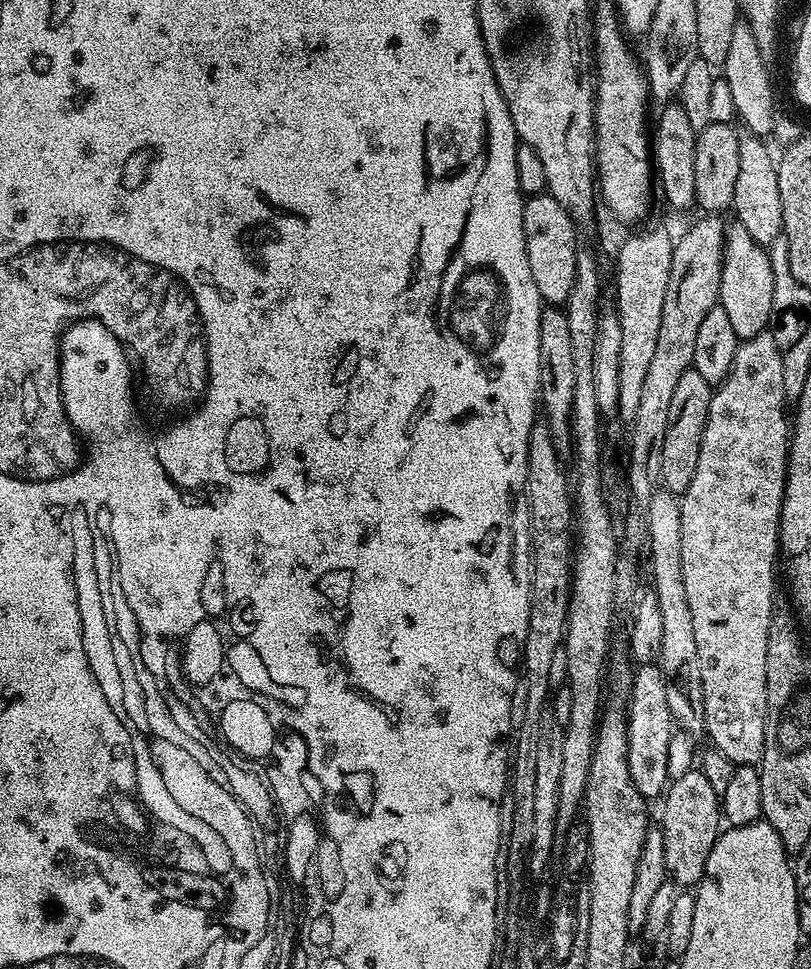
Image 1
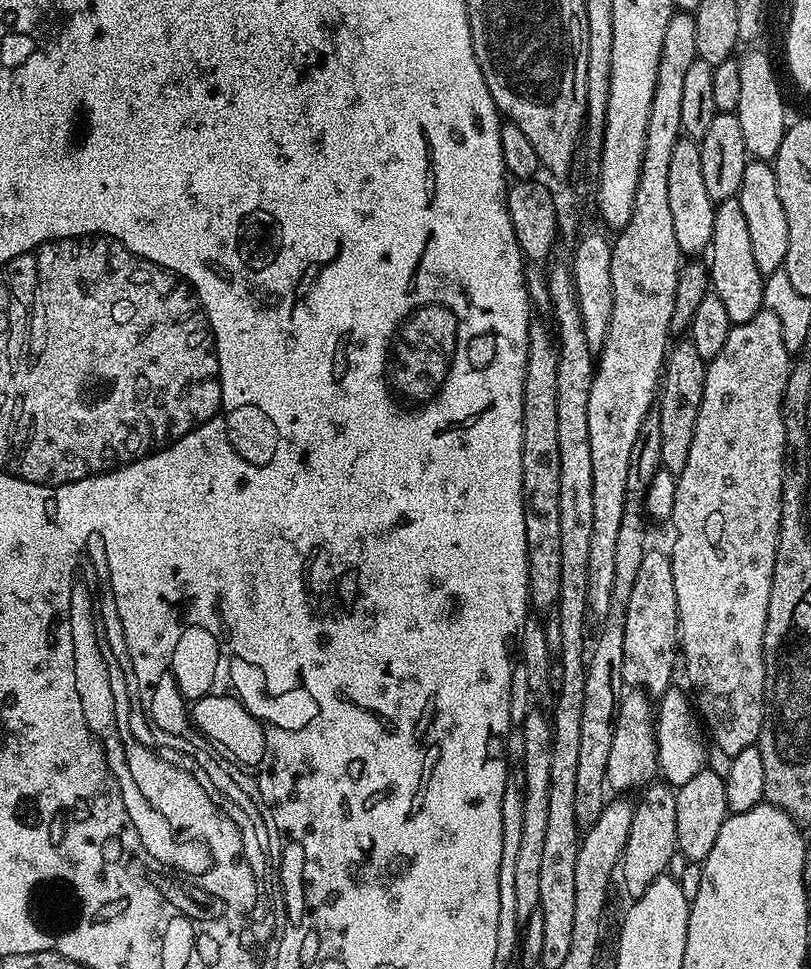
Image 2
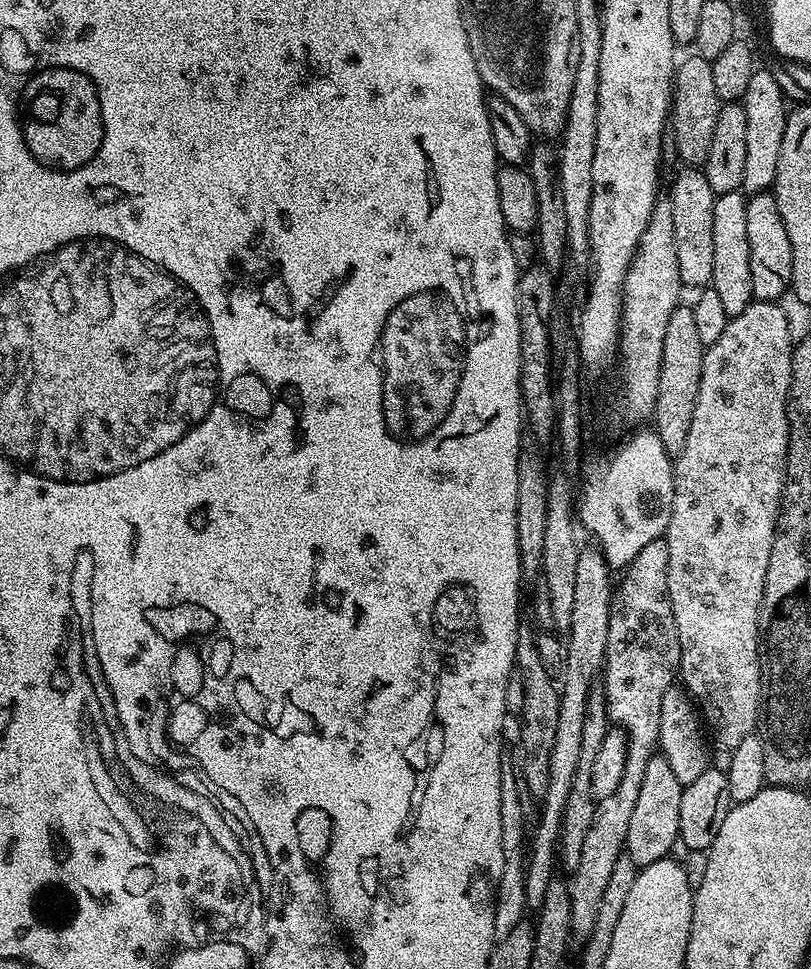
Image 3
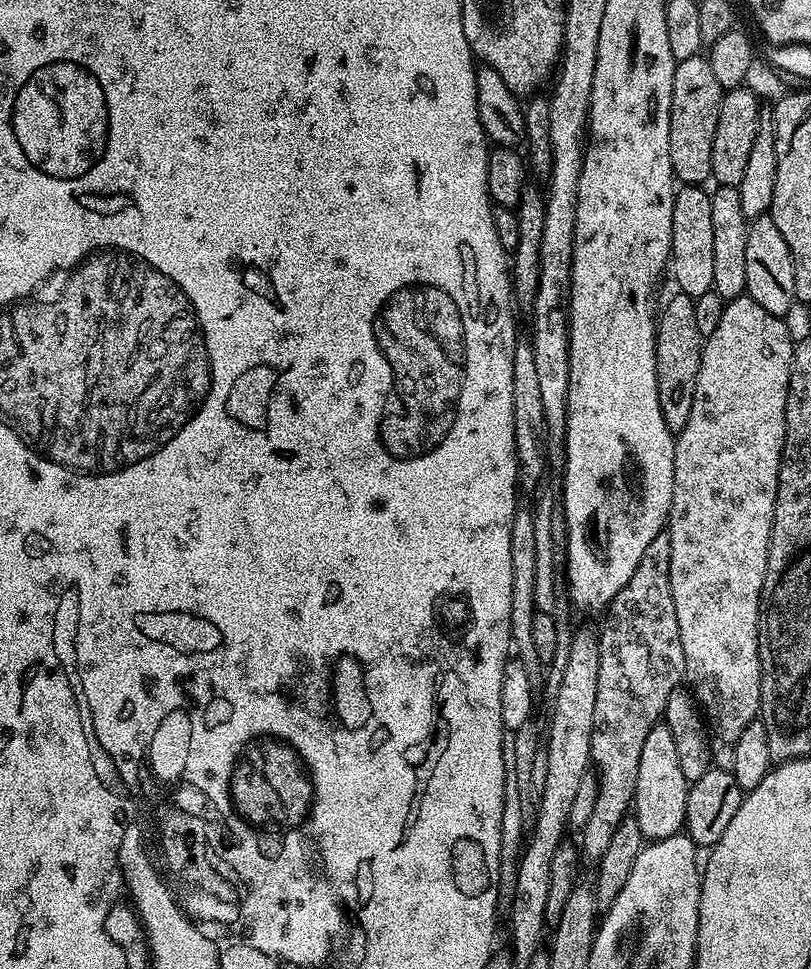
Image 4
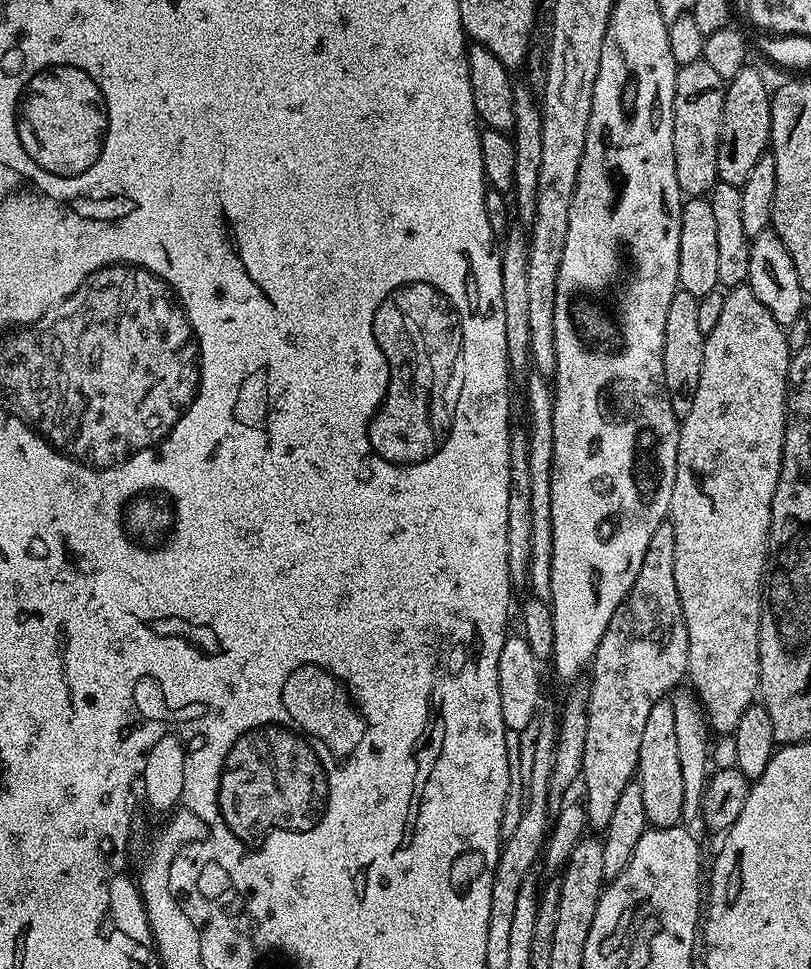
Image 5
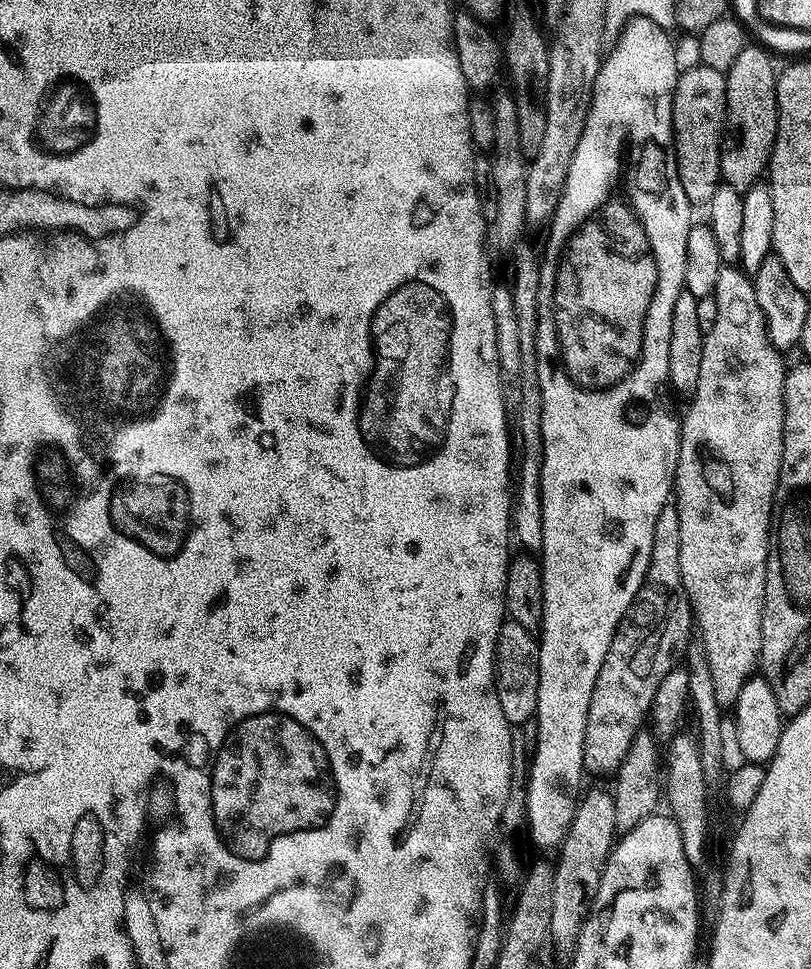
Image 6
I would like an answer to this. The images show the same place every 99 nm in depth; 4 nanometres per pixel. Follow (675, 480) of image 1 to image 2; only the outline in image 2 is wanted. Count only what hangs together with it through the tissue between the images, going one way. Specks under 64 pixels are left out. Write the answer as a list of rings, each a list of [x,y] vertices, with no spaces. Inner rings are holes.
[[[684,338],[671,345],[664,362],[662,391],[658,396],[658,415],[662,426],[663,471],[679,474],[686,470],[686,457],[694,442],[694,426],[698,422],[698,410],[702,406],[702,390],[706,382],[706,362],[698,350],[694,350],[691,339]]]

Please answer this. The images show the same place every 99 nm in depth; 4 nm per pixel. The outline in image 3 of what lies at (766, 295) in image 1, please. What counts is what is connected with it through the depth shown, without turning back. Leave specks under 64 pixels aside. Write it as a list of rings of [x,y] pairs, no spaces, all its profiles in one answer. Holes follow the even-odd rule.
[[[743,191],[719,193],[714,202],[714,270],[710,287],[718,293],[718,299],[729,318],[742,314],[754,297],[750,286],[750,242],[746,238],[746,206]]]

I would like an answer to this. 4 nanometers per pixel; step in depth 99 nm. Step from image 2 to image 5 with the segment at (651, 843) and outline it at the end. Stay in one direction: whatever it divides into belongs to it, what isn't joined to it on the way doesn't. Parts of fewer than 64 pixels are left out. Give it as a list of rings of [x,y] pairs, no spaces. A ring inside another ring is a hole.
[[[668,698],[654,702],[646,718],[646,726],[642,733],[642,747],[638,750],[636,776],[642,790],[642,803],[646,806],[646,818],[649,825],[654,828],[677,827],[681,823],[680,815],[684,816],[686,811],[674,713]]]

